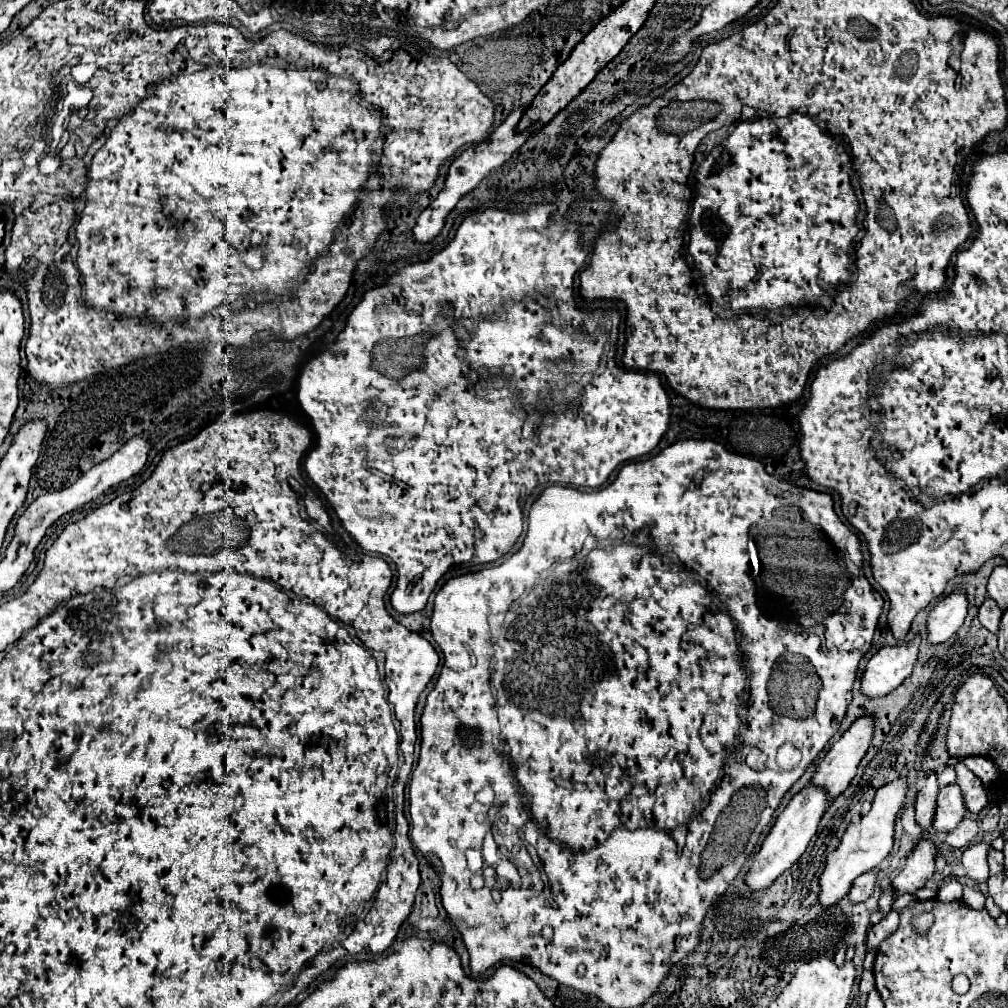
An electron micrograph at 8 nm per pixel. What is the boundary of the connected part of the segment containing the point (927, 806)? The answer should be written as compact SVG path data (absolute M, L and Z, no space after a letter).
M929 772L927 774L927 782L923 784L923 788L917 794L917 824L923 828L931 828L931 812L935 812L935 798L937 798L939 786L937 786L937 774Z

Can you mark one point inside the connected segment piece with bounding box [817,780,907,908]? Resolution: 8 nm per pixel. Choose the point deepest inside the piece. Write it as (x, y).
(864, 845)

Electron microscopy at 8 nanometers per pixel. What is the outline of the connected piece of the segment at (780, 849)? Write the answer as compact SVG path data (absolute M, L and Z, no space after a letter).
M807 786L805 790L801 790L799 794L795 794L791 798L787 808L777 816L771 832L763 840L761 850L755 854L753 864L749 866L749 870L745 874L745 884L751 892L769 888L777 876L781 876L785 870L789 870L799 860L799 856L805 852L809 840L815 836L817 824L819 824L821 816L825 814L825 810L829 808L829 804L831 802L827 800L823 788L815 788L815 786Z

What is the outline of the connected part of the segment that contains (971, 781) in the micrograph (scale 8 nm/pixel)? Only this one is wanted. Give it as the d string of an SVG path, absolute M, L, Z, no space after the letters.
M963 762L955 764L955 772L957 772L955 784L961 788L965 808L967 808L967 812L977 816L981 812L981 806L987 806L987 794L985 794L981 780L971 770L967 770L967 766Z

